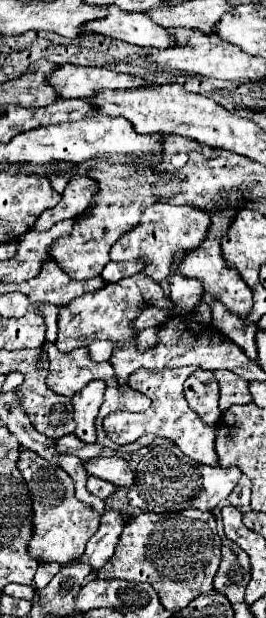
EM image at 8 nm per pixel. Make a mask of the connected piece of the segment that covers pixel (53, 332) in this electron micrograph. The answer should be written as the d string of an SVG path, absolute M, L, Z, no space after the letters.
M41 304L41 308L43 308L45 320L47 320L47 338L45 338L45 342L55 342L55 338L57 338L57 312L59 312L59 306Z

